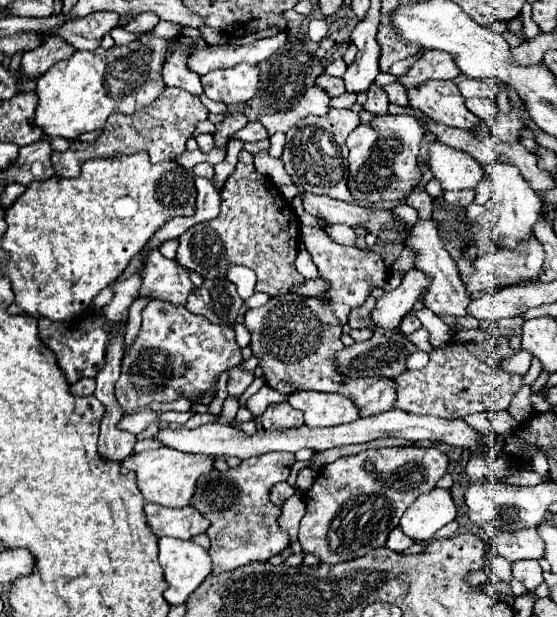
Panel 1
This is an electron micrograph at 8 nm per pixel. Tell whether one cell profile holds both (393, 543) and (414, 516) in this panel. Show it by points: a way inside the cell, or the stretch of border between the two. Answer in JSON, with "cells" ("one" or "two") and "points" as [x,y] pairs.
{"cells":"two","points":[[399,526],[401,528],[401,531],[405,533],[407,537],[410,537],[410,540],[414,540],[414,542]]}

